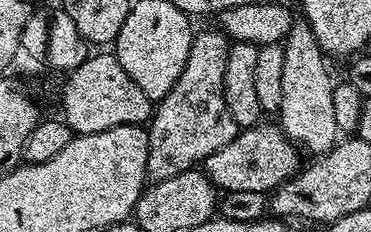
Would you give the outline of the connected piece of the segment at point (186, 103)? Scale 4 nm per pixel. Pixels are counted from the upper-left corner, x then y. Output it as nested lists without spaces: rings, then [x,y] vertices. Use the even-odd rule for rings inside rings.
[[[219,27],[204,28],[195,33],[190,46],[190,55],[186,57],[186,66],[182,66],[182,74],[178,74],[178,82],[174,82],[170,94],[162,98],[155,105],[147,125],[148,153],[146,154],[146,170],[148,180],[155,182],[174,178],[183,172],[191,172],[210,154],[222,150],[222,146],[229,144],[237,134],[234,117],[230,110],[226,110],[226,98],[224,97],[224,79],[226,78],[226,58],[230,41]]]

